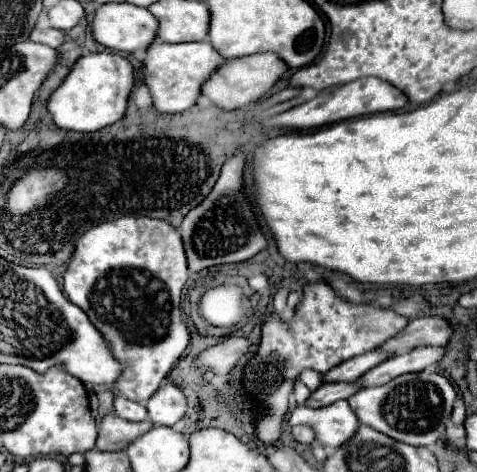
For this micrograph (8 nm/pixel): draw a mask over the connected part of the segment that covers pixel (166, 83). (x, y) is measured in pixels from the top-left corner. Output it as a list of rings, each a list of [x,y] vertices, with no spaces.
[[[155,41],[147,49],[147,57],[143,61],[145,65],[145,83],[151,91],[153,105],[161,113],[181,113],[185,109],[191,109],[197,103],[197,97],[201,95],[201,85],[211,77],[211,73],[221,65],[223,57],[213,49],[209,41],[199,43],[163,43]]]

